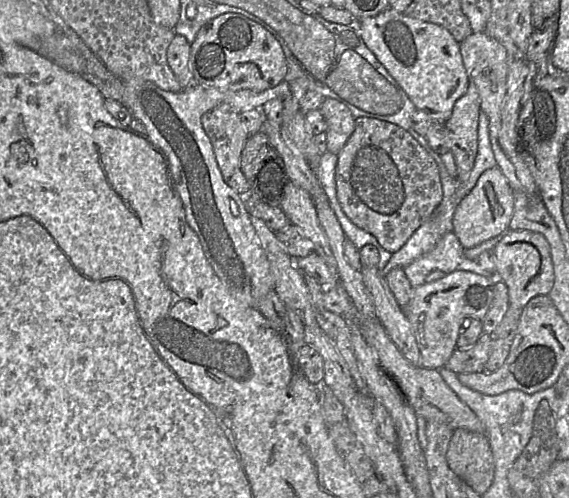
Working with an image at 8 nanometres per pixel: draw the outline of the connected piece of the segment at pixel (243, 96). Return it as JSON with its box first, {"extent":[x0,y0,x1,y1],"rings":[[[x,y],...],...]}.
{"extent":[122,79,290,307],"rings":[[[130,79],[123,82],[123,88],[122,104],[143,125],[146,136],[167,159],[186,220],[197,234],[216,274],[237,300],[256,307],[259,300],[273,292],[275,278],[246,202],[224,181],[201,119],[204,113],[221,104],[229,104],[242,113],[261,108],[269,100],[290,95],[289,83],[284,81],[263,92],[191,85],[174,93],[149,81]]]}

